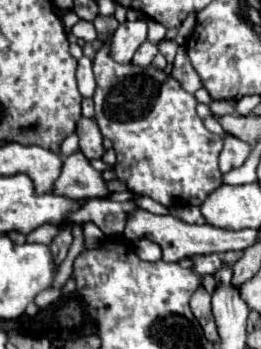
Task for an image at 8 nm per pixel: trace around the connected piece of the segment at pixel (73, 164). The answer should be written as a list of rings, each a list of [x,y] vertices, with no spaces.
[[[81,151],[65,157],[63,171],[55,181],[53,191],[71,199],[103,199],[111,195],[101,171],[93,169]]]

